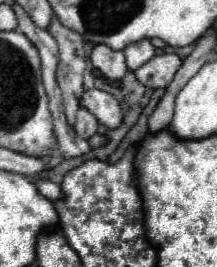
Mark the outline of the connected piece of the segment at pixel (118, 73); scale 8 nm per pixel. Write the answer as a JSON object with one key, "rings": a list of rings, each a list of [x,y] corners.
{"rings":[[[95,45],[93,47],[91,63],[93,63],[93,67],[97,67],[111,81],[119,81],[127,73],[123,51],[109,49],[107,45]]]}

